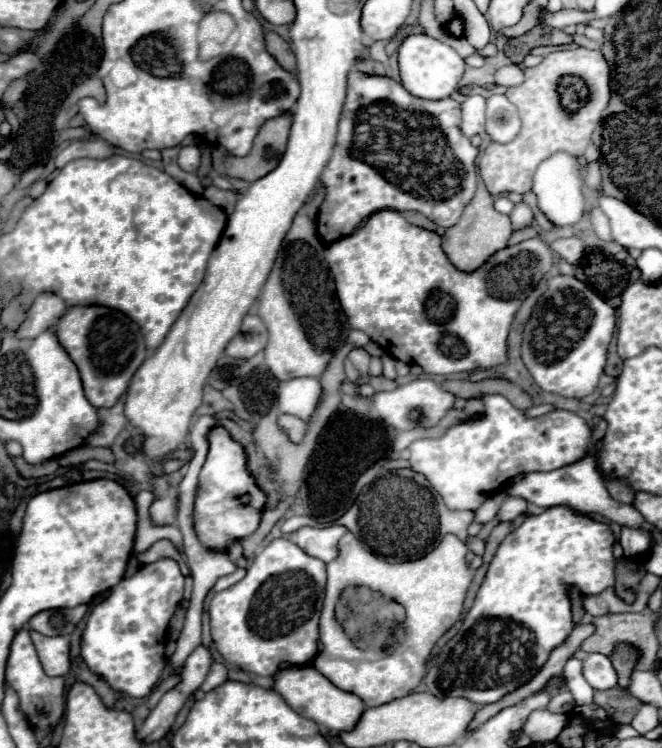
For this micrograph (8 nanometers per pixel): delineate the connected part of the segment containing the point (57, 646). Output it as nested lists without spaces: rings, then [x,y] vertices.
[[[30,630],[42,668],[48,676],[66,676],[70,672],[70,646],[66,638],[44,638]]]

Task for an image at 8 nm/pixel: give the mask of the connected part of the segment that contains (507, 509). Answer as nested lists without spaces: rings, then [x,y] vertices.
[[[508,496],[506,502],[498,510],[500,520],[514,520],[520,514],[528,514],[528,506],[526,506],[526,502],[522,498],[512,498],[512,496]]]

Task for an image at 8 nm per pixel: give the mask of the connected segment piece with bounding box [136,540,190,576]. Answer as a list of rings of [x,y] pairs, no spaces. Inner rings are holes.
[[[158,540],[158,542],[152,544],[146,552],[138,552],[138,554],[136,554],[136,560],[138,560],[140,564],[156,562],[156,558],[176,558],[176,562],[178,562],[180,568],[182,568],[182,574],[184,574],[184,576],[190,574],[188,564],[186,564],[186,558],[182,556],[182,552],[180,552],[170,540]]]

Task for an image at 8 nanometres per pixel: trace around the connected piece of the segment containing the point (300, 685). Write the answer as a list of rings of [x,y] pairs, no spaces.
[[[292,666],[284,668],[278,674],[274,674],[274,686],[272,686],[286,702],[302,714],[304,718],[314,720],[320,728],[332,730],[332,732],[342,732],[342,730],[352,730],[352,726],[358,722],[360,714],[364,712],[364,702],[350,692],[344,692],[336,688],[326,676],[322,676],[314,666]]]

